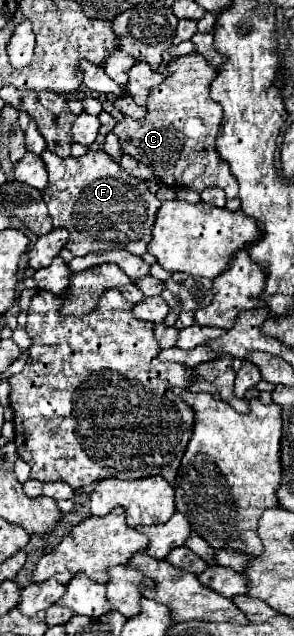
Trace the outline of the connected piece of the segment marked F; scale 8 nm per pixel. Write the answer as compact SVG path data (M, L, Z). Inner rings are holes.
M50 151L42 153L42 159L48 169L50 185L44 195L44 203L48 205L50 219L54 227L66 229L70 233L68 249L76 255L88 255L88 253L100 253L100 251L110 251L110 249L126 249L134 255L144 255L146 247L152 237L152 227L154 227L154 217L156 211L160 209L162 201L148 191L146 183L130 177L116 161L112 161L104 151L90 151L84 157L58 157Z

